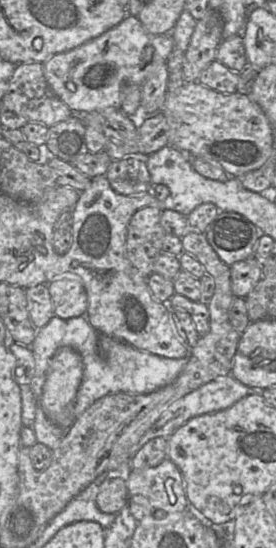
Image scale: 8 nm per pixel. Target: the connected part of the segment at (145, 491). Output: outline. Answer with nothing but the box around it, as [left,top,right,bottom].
[126,459,189,522]

